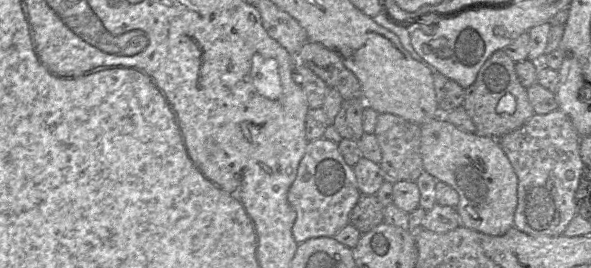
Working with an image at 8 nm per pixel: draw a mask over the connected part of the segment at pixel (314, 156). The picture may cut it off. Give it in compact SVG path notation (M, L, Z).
M324 138L308 142L288 191L288 202L296 213L292 227L296 243L316 237L334 237L349 224L349 214L360 195L353 168L343 159L338 144Z

